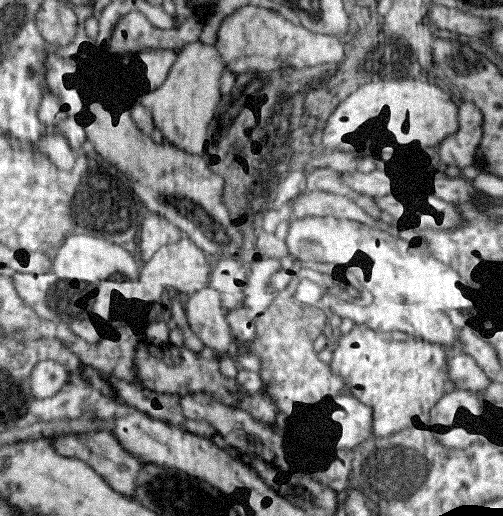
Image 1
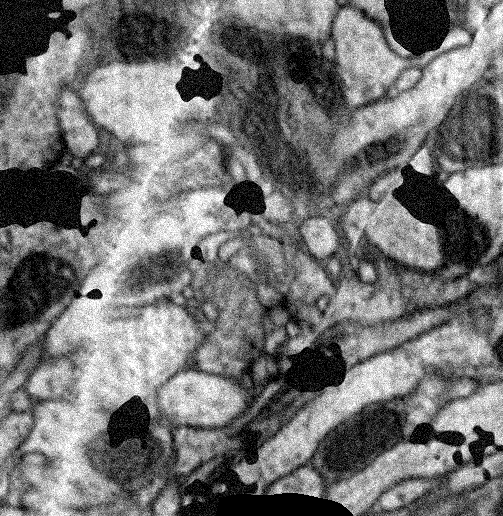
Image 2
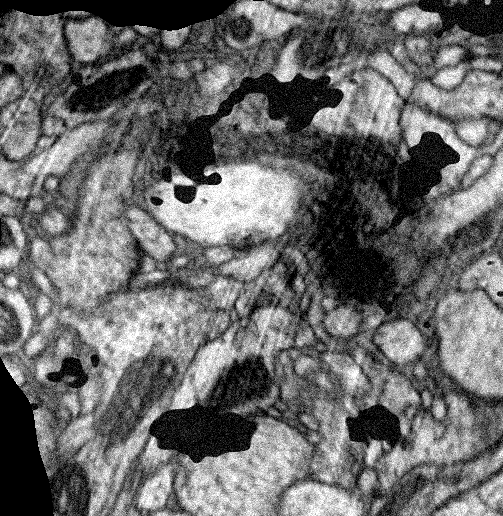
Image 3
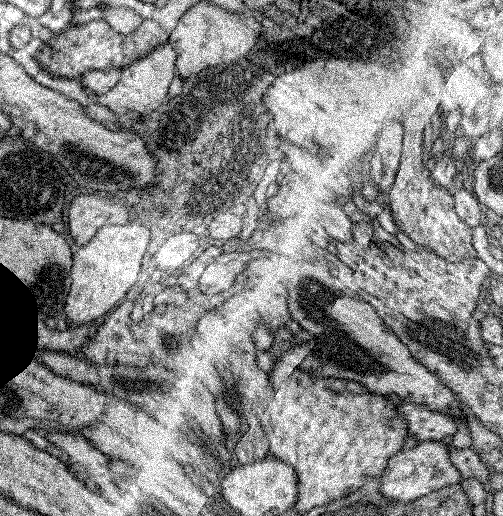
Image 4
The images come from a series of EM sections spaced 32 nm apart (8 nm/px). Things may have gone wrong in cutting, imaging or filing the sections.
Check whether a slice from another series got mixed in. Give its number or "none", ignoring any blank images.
none

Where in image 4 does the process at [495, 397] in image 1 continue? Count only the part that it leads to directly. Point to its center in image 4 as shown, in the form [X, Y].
[461, 440]

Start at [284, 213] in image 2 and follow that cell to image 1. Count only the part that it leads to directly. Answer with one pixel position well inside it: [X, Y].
[269, 246]

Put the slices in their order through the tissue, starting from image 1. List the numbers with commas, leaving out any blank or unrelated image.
1, 2, 3, 4

